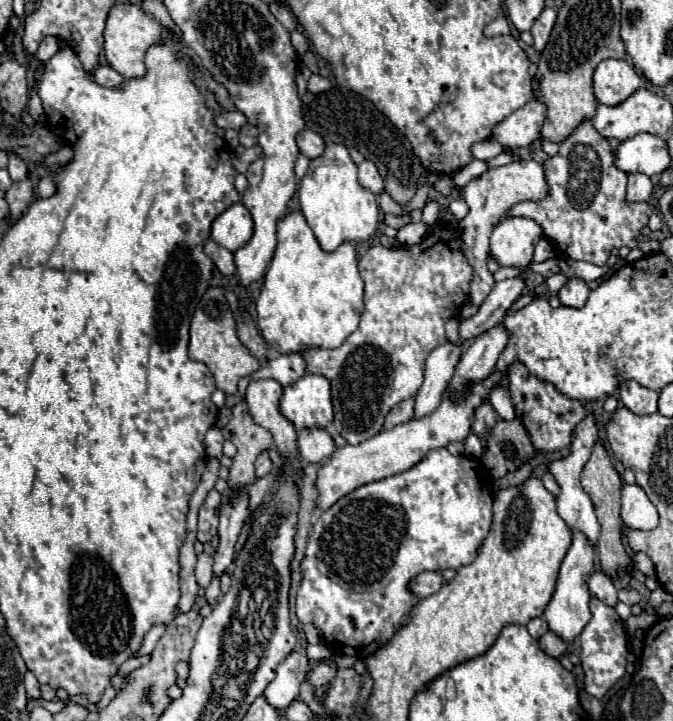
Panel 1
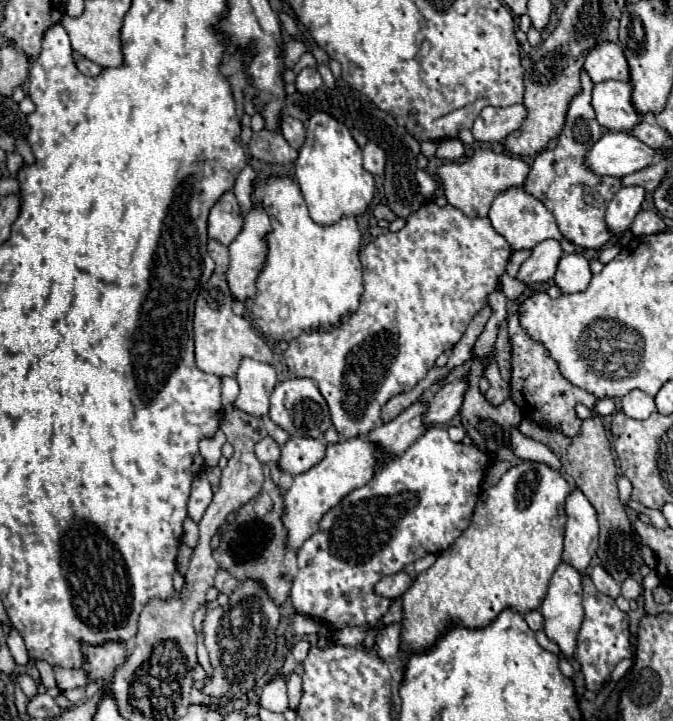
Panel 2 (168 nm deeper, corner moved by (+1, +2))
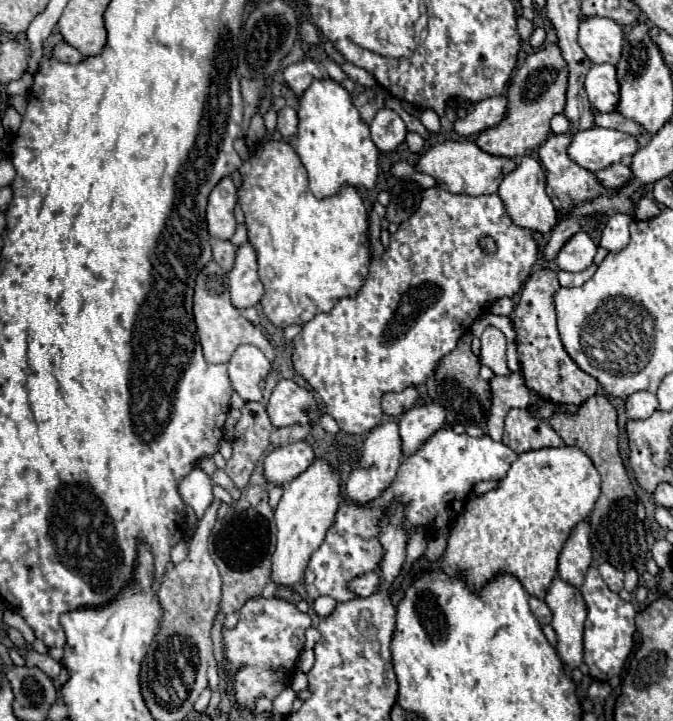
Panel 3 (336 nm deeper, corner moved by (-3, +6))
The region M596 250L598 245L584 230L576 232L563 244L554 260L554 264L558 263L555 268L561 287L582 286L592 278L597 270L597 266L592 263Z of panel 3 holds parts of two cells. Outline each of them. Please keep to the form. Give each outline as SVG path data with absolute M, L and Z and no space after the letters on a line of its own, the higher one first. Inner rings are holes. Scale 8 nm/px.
M579 230L563 244L557 258L554 260L556 270L565 272L582 272L589 269L594 260L598 245L590 238L590 234Z
M592 263L589 269L582 270L582 272L565 272L565 270L557 270L557 277L561 287L577 287L582 286L582 284L590 280L596 270L597 266Z

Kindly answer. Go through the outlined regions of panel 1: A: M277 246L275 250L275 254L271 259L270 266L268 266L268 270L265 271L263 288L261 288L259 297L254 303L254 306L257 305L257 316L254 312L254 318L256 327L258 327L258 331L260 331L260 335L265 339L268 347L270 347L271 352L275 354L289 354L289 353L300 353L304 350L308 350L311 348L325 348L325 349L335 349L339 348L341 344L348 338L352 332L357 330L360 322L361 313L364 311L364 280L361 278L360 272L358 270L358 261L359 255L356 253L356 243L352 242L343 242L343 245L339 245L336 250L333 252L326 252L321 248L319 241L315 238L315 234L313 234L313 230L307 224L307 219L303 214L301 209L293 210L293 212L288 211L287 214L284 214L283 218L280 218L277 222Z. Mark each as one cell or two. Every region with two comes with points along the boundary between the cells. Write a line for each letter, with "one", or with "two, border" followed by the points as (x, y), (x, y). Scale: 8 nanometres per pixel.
A: one

